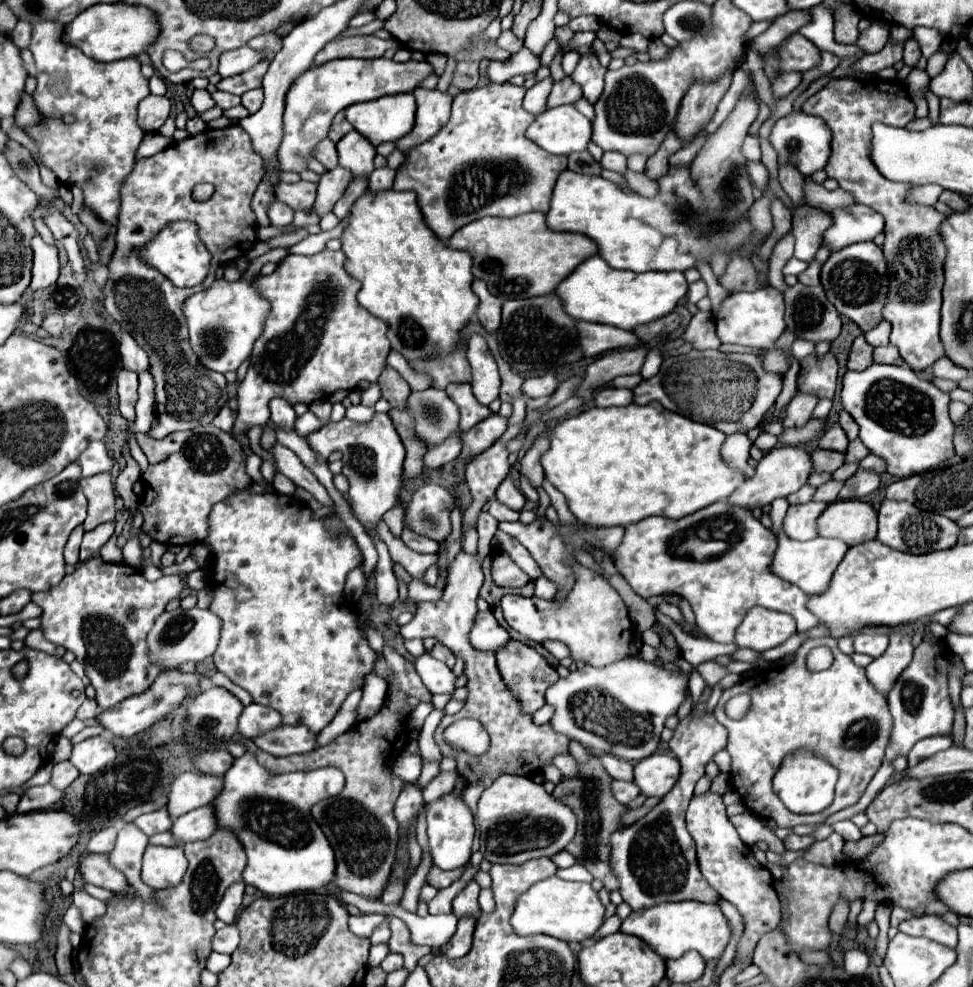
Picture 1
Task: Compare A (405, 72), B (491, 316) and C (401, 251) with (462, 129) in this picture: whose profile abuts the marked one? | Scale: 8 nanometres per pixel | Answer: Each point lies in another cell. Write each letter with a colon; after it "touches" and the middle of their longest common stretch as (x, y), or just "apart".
A: apart
B: apart
C: touches (422, 213)

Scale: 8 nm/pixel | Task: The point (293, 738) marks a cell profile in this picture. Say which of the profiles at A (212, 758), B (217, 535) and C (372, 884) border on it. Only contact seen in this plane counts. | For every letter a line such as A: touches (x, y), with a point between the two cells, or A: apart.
A: apart
B: touches (300, 724)
C: touches (286, 755)

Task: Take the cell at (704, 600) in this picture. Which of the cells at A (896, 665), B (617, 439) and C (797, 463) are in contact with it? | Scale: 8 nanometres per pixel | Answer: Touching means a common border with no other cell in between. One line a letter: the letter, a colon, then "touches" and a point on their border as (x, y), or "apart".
A: apart
B: touches (672, 517)
C: touches (737, 506)

